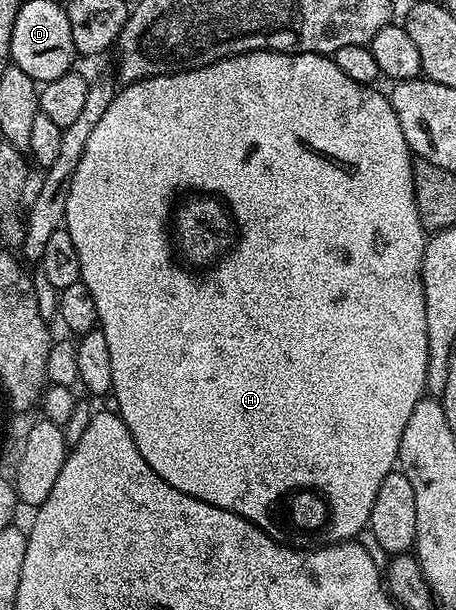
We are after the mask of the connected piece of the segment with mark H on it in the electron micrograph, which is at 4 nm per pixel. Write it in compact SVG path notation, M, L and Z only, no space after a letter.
M246 52L240 56L231 56L228 60L218 60L204 68L191 68L188 72L173 72L138 80L116 91L113 102L109 102L109 110L105 110L105 115L101 122L97 122L89 142L85 142L85 154L81 154L81 162L77 162L77 170L69 186L69 202L65 206L65 227L69 238L73 238L73 246L77 246L77 258L81 258L79 279L82 284L89 286L89 294L93 294L93 302L97 305L98 327L105 334L105 342L109 346L109 362L113 362L111 392L115 396L114 407L125 422L137 450L141 450L141 458L145 458L145 462L149 462L149 466L153 466L153 470L157 470L157 474L161 474L161 478L165 478L169 486L201 502L209 502L221 510L229 510L254 524L265 522L267 504L271 504L271 500L275 500L275 496L279 496L283 488L291 488L291 484L315 484L315 488L323 488L323 492L331 496L331 508L335 508L333 535L340 536L344 542L354 541L359 532L370 525L377 490L381 490L381 482L385 482L399 459L405 422L409 422L413 406L417 406L417 402L424 399L427 392L429 338L425 330L423 293L423 248L427 244L427 236L415 205L411 147L405 142L405 134L401 134L401 122L397 122L397 114L390 99L384 93L382 96L377 89L378 87L370 84L353 82L353 78L348 78L331 56L308 52Z

